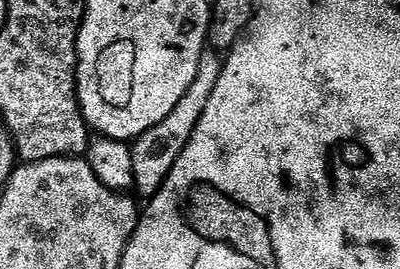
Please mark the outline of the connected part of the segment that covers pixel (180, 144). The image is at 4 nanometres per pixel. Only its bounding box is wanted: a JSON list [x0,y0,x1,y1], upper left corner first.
[131,51,221,198]

